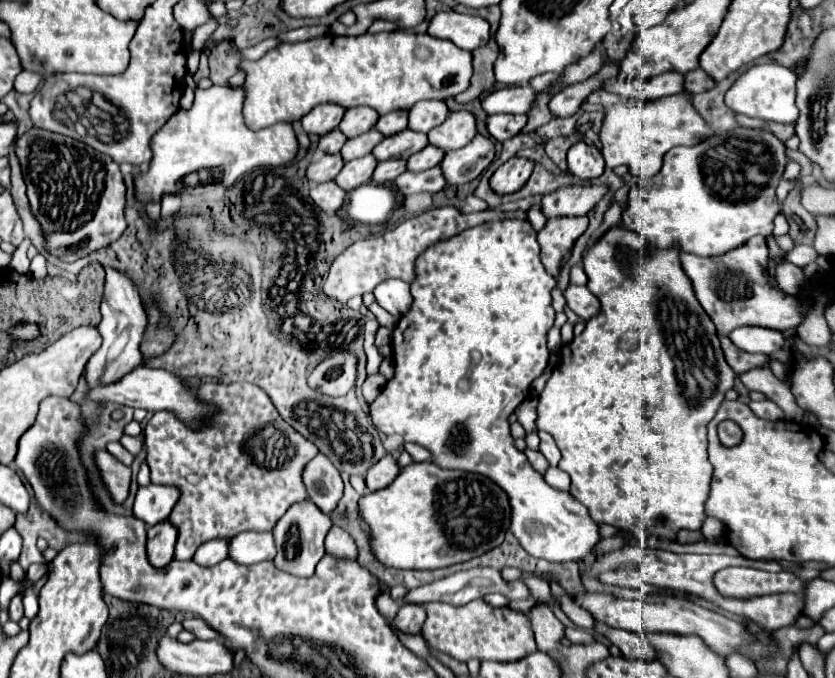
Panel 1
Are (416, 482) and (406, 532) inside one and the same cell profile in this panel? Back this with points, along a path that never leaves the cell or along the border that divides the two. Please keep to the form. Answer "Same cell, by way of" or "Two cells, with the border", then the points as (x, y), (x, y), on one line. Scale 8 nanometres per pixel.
Same cell, by way of (405, 506)

